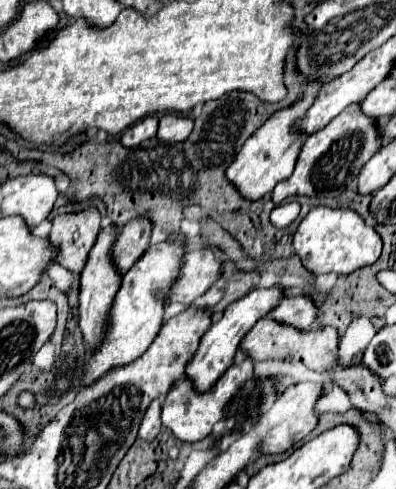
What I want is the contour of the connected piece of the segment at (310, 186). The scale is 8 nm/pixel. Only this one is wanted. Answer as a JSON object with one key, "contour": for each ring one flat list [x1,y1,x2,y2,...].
{"contour":[[350,104,340,116,336,116,324,130,308,136,298,154,294,174,276,184,272,190,272,202,278,206,290,196,316,196,316,198,336,198,346,188,354,186,360,168,370,160,370,156,380,148,380,136,376,122,360,112,358,104]]}

